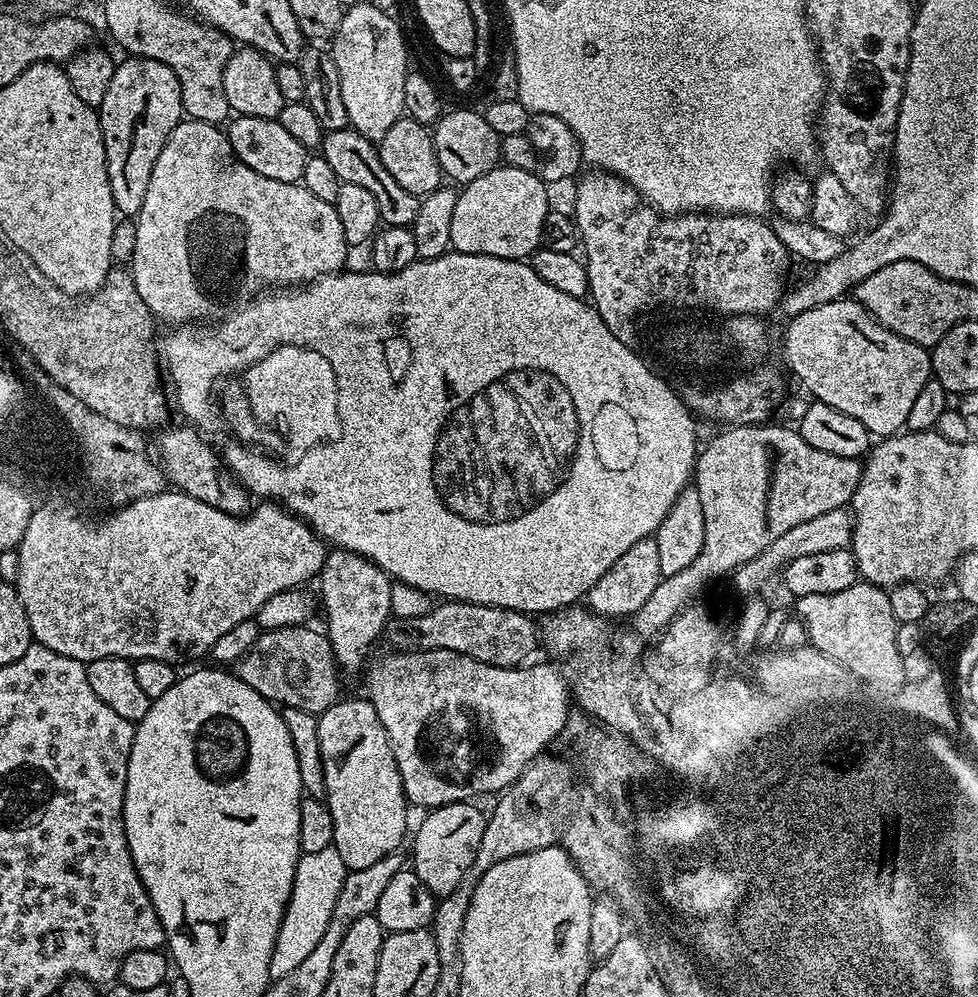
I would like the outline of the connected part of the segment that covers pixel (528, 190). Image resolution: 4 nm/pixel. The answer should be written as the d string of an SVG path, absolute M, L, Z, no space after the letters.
M497 166L482 178L463 185L454 202L450 242L462 254L486 254L494 258L527 261L542 244L542 226L550 210L548 192L536 172Z

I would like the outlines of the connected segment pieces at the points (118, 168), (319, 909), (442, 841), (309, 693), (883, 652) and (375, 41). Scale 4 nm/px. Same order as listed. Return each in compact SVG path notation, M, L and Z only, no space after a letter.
M145 56L124 59L128 60L121 59L114 70L114 78L110 78L110 87L106 98L102 98L98 115L106 146L110 194L117 213L132 218L142 210L154 162L158 162L158 154L162 154L162 146L166 146L166 138L170 138L174 126L180 124L184 107L180 83L170 66L147 60Z
M335 846L301 855L294 870L294 886L290 890L288 905L278 926L274 954L270 954L270 974L273 981L285 977L290 970L301 965L313 952L314 946L322 941L322 934L326 933L330 924L338 894L341 893L349 871L346 862L342 862L342 854L338 854Z
M461 802L431 809L425 815L428 817L421 822L416 837L415 832L411 837L411 840L413 839L411 871L418 874L421 882L437 898L449 896L454 886L462 882L462 878L468 873L468 867L474 862L478 842L482 842L486 816L474 805L472 802Z
M312 626L261 631L256 645L242 659L236 661L234 672L242 682L246 682L246 686L250 686L250 690L258 690L258 694L285 708L319 714L342 696L342 669L331 652L327 635L323 631L315 632Z
M857 582L838 590L838 594L806 594L795 601L795 615L808 631L808 644L824 654L839 656L853 671L864 676L879 688L896 688L900 684L900 672L904 669L902 658L896 645L898 627L894 614L890 611L890 598L887 591L877 584Z
M374 2L345 7L342 22L330 41L334 66L338 66L338 82L342 82L348 123L373 142L379 142L386 130L405 115L404 94L410 65L404 32L394 17Z

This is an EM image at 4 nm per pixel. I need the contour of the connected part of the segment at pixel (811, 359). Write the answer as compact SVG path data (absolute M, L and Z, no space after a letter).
M855 298L814 306L814 310L791 317L787 324L784 360L789 370L800 379L801 386L812 395L813 401L834 406L834 410L842 410L842 414L850 414L850 418L858 418L858 422L862 422L862 426L866 426L869 434L876 438L897 435L907 425L918 393L928 380L933 379L929 349L882 326Z

